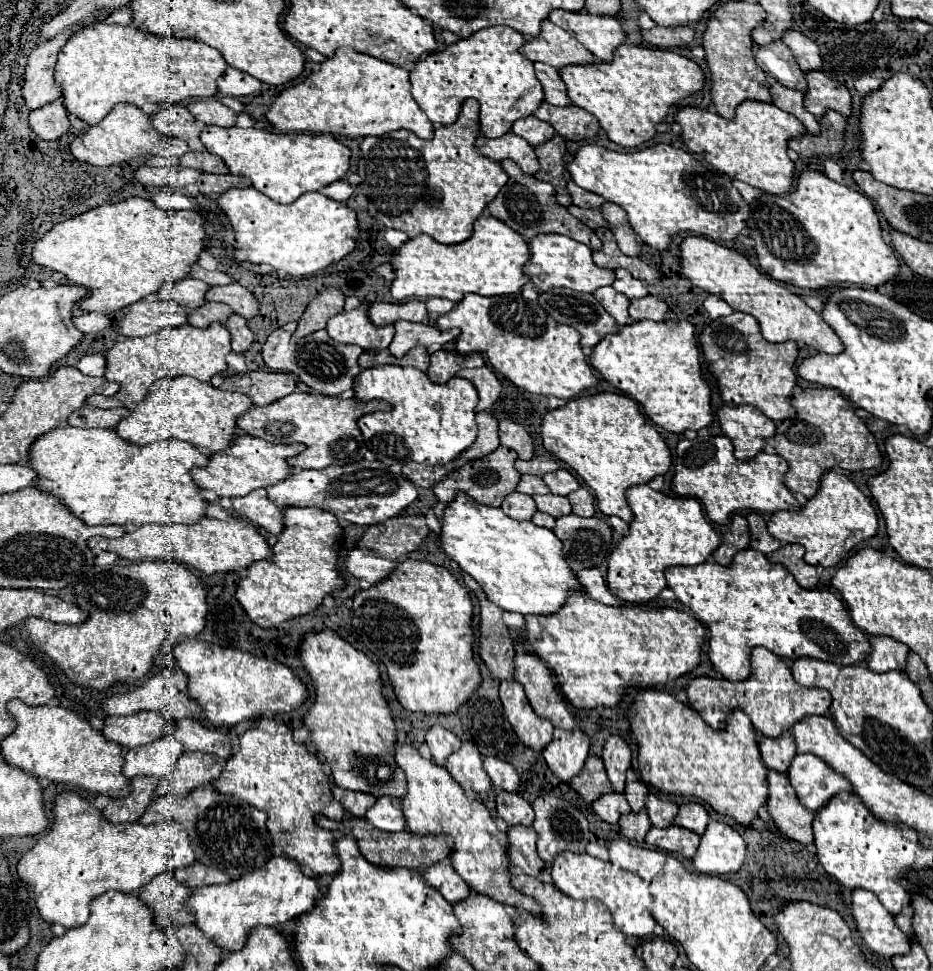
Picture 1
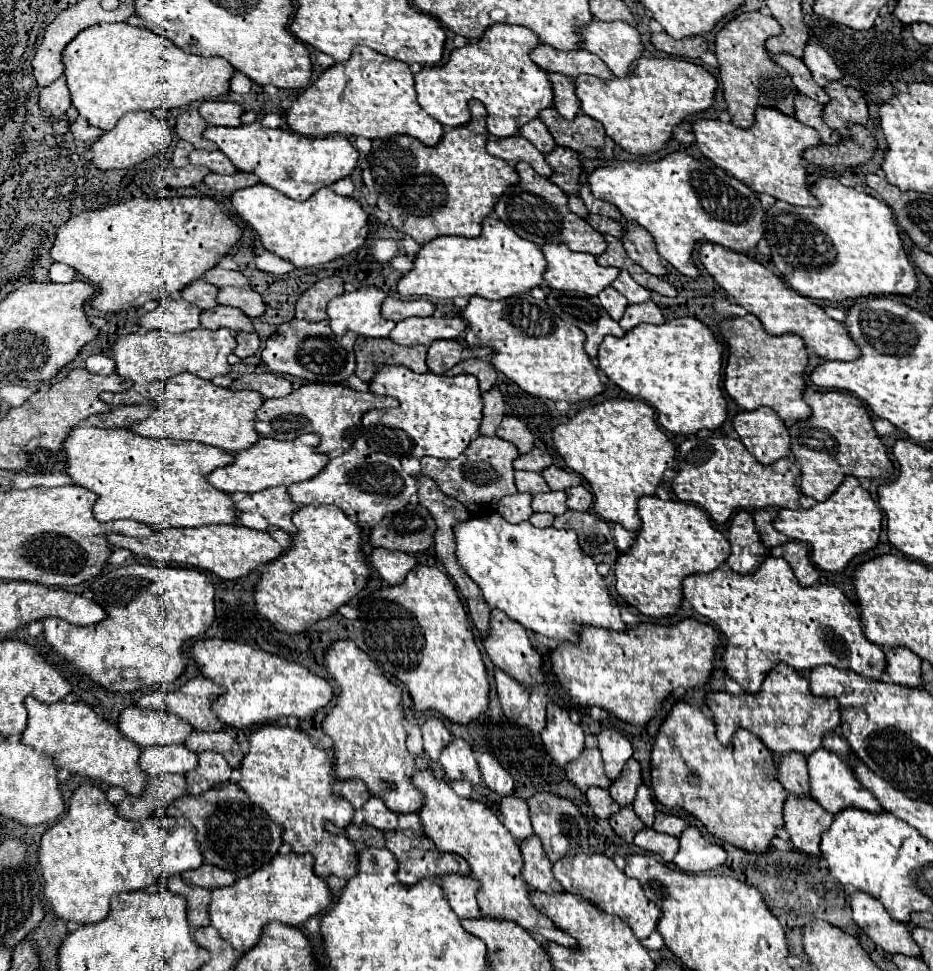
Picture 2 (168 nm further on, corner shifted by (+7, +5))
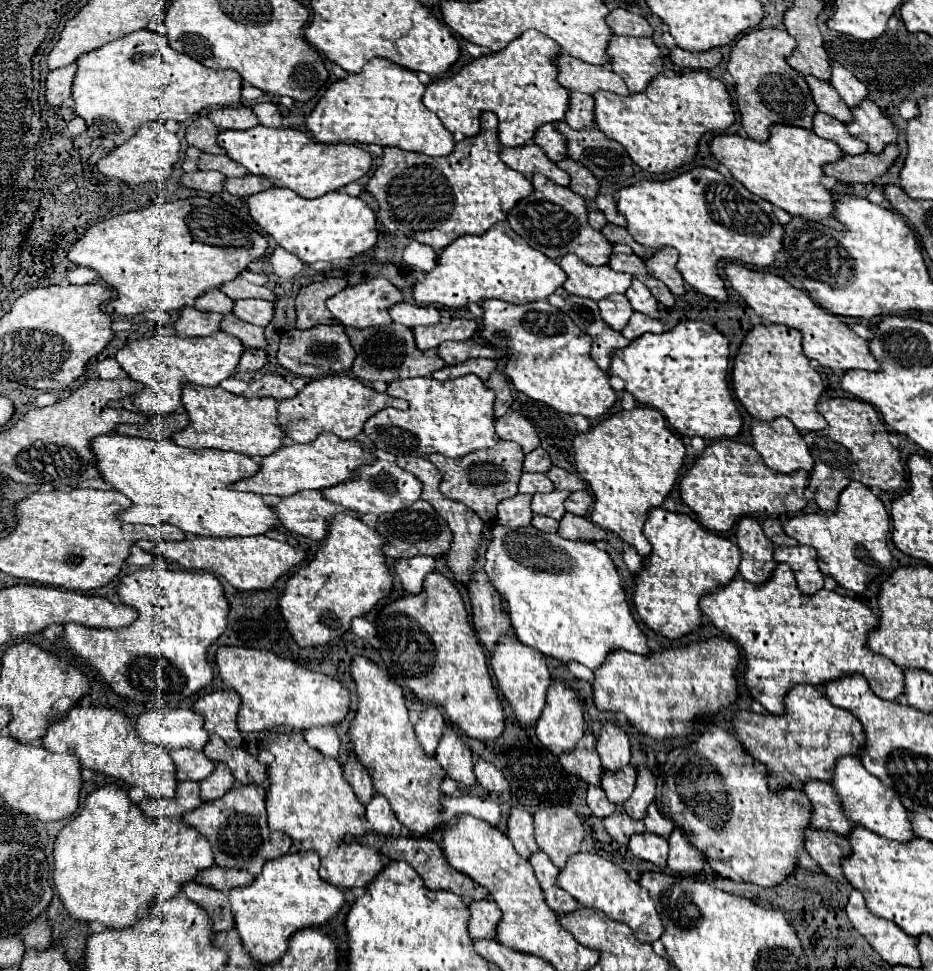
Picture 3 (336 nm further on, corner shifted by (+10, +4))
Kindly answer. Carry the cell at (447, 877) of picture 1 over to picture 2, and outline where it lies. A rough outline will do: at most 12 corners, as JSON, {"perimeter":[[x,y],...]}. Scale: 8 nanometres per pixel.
{"perimeter":[[443,877],[445,897],[459,919],[479,919],[479,881]]}

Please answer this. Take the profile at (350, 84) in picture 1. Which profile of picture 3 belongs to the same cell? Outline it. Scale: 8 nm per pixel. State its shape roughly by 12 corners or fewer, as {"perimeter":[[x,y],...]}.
{"perimeter":[[384,58],[324,90],[306,128],[448,156],[416,72]]}

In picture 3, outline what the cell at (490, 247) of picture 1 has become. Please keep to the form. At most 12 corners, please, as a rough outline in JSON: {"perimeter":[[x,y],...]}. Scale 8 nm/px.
{"perimeter":[[506,222],[460,236],[420,306],[546,300],[566,274]]}

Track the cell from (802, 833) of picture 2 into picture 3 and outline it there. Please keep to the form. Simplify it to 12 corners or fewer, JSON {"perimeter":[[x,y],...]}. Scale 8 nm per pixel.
{"perimeter":[[804,830],[804,848],[824,874],[840,882],[844,836],[832,830]]}

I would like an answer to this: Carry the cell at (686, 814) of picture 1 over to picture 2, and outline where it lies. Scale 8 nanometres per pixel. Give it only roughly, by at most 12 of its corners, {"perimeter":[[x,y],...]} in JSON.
{"perimeter":[[655,813],[653,829],[681,837],[687,827],[685,819]]}

